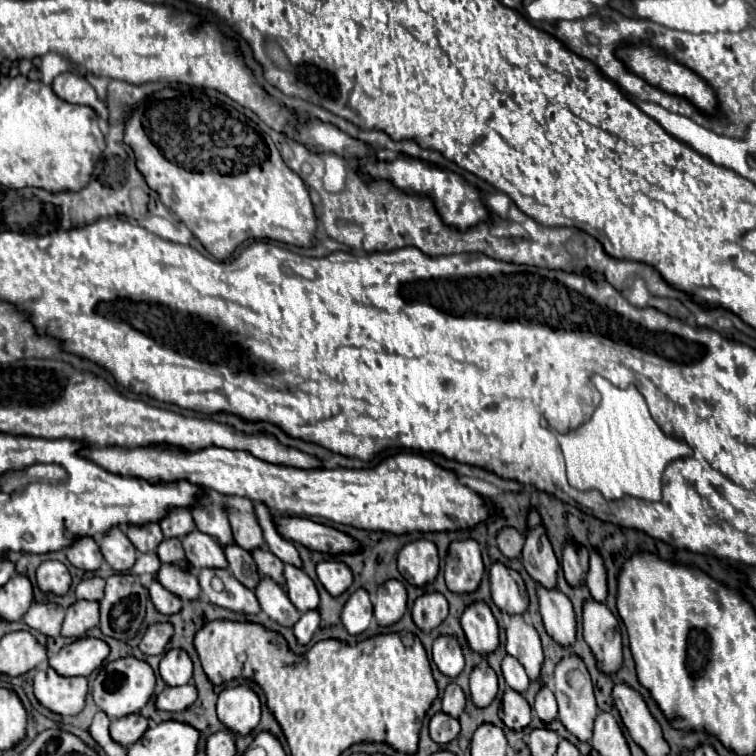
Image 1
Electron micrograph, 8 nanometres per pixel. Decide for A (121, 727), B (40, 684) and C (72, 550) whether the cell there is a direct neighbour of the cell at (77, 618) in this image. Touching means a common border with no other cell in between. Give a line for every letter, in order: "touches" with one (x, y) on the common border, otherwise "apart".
A: apart
B: apart
C: apart

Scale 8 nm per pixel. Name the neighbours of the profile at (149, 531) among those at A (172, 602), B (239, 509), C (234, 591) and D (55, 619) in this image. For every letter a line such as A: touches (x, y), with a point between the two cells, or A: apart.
A: apart
B: apart
C: apart
D: apart

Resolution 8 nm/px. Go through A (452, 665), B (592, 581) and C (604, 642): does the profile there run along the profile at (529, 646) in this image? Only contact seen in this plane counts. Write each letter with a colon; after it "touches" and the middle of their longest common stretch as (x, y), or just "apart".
A: apart
B: apart
C: apart

